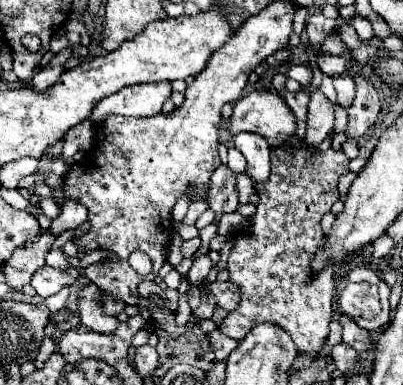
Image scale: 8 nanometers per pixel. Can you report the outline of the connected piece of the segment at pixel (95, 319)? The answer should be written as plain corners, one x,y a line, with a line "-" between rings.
90,284
80,292
80,306
78,306
80,322
98,334
112,334
112,330
116,330
120,322
118,318
108,316
102,312
102,308
98,308
96,292
98,292
96,284

